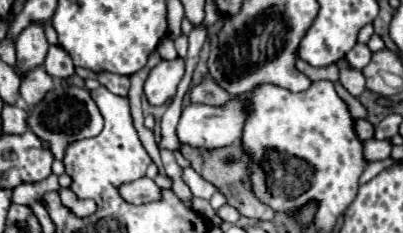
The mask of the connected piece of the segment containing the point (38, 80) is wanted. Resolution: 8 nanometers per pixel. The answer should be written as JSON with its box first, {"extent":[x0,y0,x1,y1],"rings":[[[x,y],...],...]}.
{"extent":[20,67,54,109],"rings":[[[36,67],[22,75],[20,95],[24,97],[28,109],[34,109],[34,105],[38,105],[38,101],[42,101],[42,97],[46,97],[50,89],[54,89],[54,79],[46,73],[46,69]]]}

